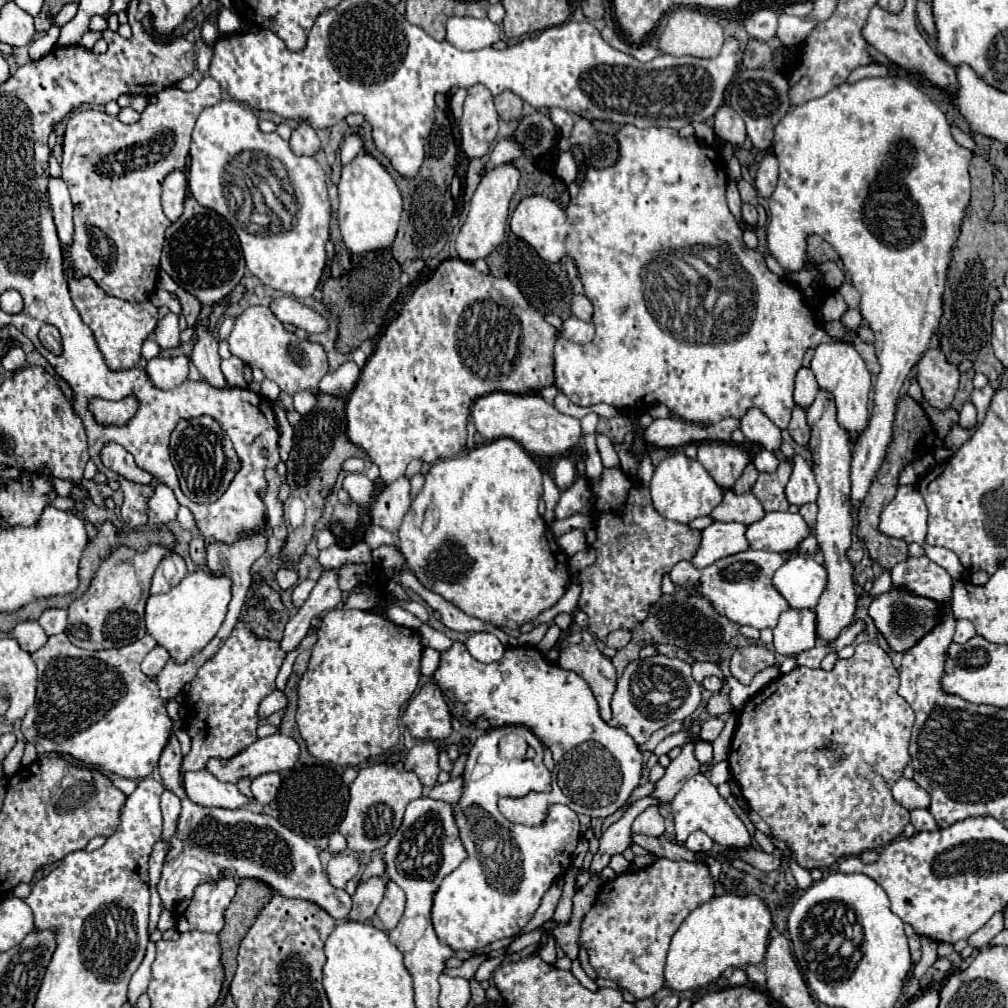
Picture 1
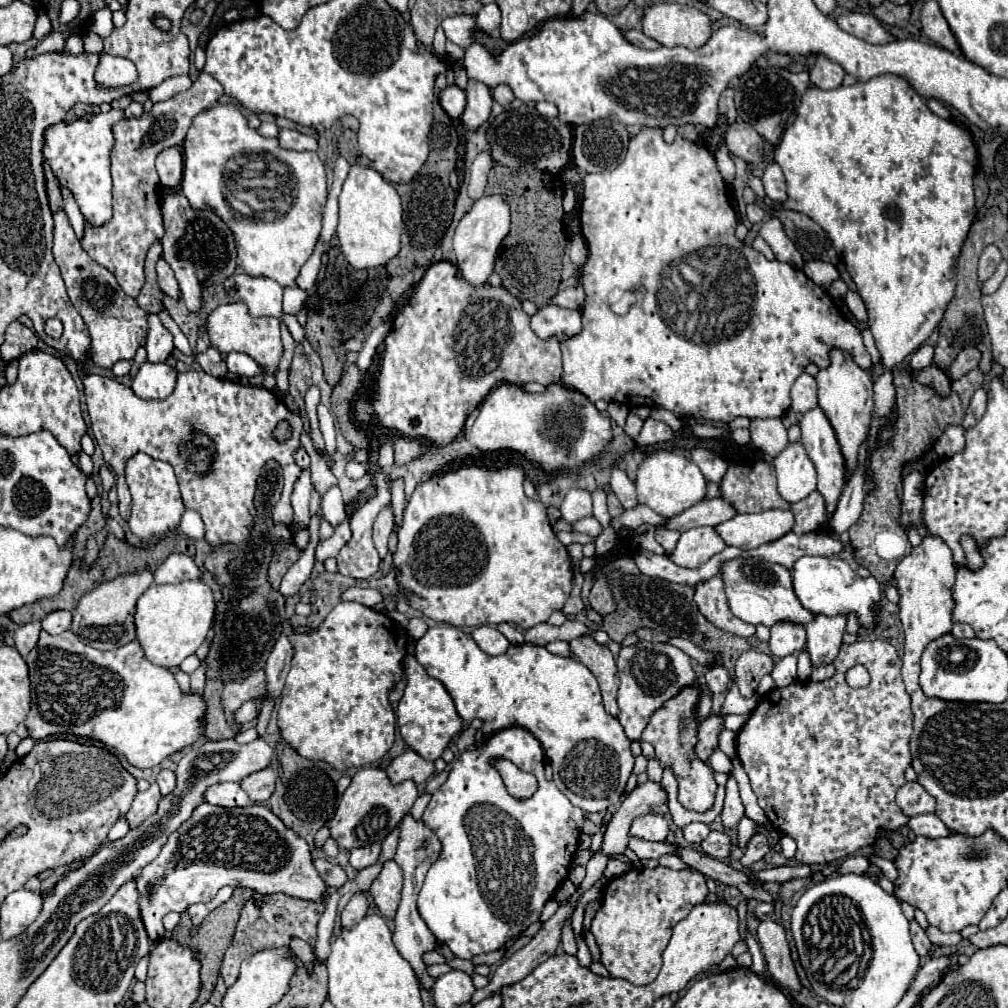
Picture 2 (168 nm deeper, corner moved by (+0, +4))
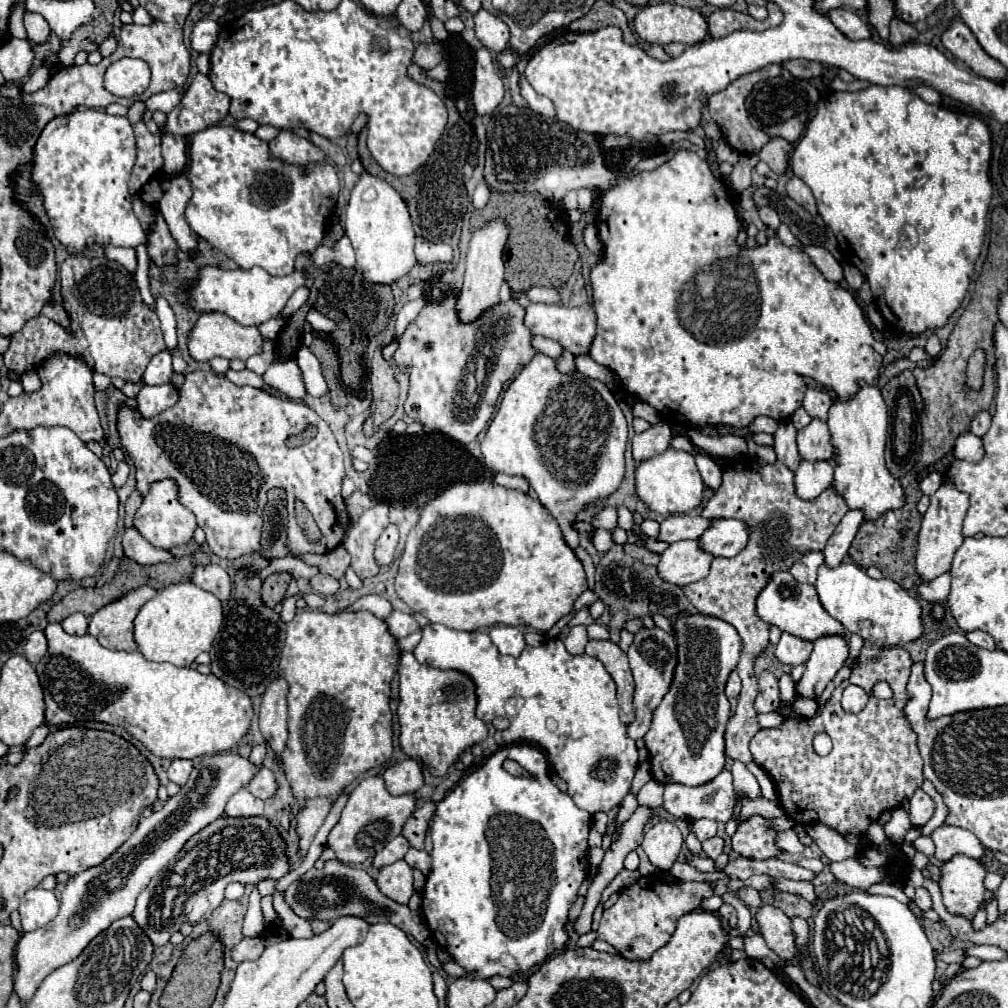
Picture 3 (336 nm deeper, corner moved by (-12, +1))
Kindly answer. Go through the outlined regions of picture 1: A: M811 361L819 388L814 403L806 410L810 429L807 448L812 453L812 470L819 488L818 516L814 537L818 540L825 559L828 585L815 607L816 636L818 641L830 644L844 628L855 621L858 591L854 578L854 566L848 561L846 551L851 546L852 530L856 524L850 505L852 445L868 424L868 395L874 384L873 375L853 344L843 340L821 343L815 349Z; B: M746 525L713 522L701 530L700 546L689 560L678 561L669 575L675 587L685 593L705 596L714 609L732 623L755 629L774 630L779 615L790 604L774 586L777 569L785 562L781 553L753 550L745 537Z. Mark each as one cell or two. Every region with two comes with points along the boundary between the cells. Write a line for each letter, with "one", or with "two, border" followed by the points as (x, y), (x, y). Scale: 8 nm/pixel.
A: two, border (819, 389), (822, 388), (832, 396), (835, 404), (836, 422), (846, 433), (852, 444)
B: two, border (748, 547), (746, 550), (719, 558), (704, 568), (696, 567), (689, 559)

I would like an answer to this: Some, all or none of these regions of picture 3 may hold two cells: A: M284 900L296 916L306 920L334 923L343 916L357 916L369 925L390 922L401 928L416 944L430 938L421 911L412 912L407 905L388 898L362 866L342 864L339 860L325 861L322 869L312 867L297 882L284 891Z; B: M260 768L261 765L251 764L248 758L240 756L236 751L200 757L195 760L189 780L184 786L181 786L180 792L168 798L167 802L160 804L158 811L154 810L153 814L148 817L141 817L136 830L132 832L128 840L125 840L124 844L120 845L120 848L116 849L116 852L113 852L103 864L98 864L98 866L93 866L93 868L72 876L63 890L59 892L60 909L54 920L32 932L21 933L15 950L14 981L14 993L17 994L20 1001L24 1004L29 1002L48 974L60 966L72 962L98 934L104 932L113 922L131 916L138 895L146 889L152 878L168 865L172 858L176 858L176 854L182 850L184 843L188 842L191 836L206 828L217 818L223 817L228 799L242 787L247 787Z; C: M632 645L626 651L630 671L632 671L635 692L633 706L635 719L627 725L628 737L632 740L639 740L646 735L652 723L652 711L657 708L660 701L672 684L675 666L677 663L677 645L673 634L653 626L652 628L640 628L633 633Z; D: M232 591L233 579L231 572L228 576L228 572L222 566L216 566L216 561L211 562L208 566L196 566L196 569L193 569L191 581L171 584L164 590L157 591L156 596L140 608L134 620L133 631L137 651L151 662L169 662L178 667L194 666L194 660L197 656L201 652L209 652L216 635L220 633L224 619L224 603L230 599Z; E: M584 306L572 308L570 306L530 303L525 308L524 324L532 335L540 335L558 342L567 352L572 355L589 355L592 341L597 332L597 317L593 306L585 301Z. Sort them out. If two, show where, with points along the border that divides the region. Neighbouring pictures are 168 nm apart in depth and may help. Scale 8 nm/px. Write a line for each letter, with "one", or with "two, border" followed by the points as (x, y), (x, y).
A: one
B: one
C: one
D: two, border (190, 581), (210, 591), (223, 604)
E: one

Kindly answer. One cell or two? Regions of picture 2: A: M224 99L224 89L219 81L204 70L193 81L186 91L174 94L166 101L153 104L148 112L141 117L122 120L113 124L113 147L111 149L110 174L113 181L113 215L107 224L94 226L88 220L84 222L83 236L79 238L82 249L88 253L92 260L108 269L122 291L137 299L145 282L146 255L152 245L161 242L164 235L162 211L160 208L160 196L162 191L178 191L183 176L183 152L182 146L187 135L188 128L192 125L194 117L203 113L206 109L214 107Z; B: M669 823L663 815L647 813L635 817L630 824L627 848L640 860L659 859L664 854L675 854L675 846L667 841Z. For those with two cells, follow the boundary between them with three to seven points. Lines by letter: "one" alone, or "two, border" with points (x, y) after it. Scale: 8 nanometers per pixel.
A: two, border (181, 147), (176, 145), (165, 148), (155, 159), (154, 165), (160, 189)
B: two, border (629, 834), (631, 833), (644, 840), (663, 840), (665, 842)

